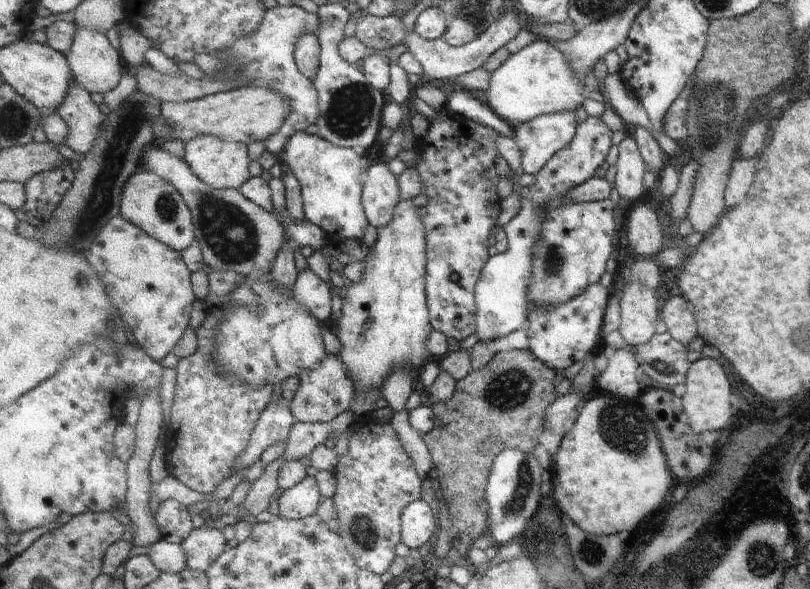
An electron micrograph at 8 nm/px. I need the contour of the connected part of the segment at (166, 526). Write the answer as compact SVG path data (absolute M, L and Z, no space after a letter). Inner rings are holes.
M168 499L155 508L163 538L182 544L194 530L187 507L177 500Z

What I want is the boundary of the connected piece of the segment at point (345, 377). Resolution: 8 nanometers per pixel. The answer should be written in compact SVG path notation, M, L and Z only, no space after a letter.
M329 354L321 368L305 370L300 374L299 390L290 401L290 408L299 423L331 422L339 414L351 410L353 396L355 396L355 386L351 382L351 376L347 374L345 364L336 354Z

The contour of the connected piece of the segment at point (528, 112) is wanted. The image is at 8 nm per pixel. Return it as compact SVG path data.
M538 39L511 53L509 60L491 74L491 88L486 92L486 102L495 114L509 122L522 124L546 114L575 112L587 99L579 74L567 60L567 56L545 39Z

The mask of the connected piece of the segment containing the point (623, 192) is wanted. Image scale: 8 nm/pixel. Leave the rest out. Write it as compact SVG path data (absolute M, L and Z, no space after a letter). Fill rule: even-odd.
M625 138L618 146L618 157L616 162L616 190L622 201L637 203L637 200L645 194L645 161L639 152L637 142L631 138Z

